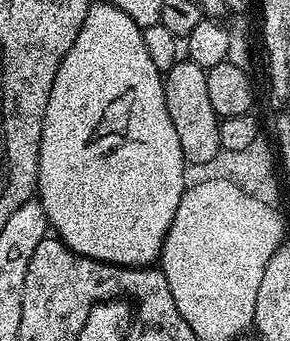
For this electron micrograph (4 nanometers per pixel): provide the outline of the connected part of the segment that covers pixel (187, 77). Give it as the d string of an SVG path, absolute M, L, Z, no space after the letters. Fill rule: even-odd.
M179 58L164 74L164 102L168 106L168 118L180 137L180 150L187 163L206 163L222 150L220 146L220 118L212 110L208 99L207 69L196 66L189 58Z

